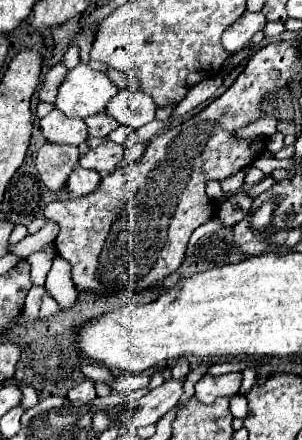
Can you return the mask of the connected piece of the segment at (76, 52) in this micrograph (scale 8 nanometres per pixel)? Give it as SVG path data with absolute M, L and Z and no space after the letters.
M72 43L70 49L66 51L66 55L62 57L62 63L68 67L69 70L74 69L80 63L80 45Z

